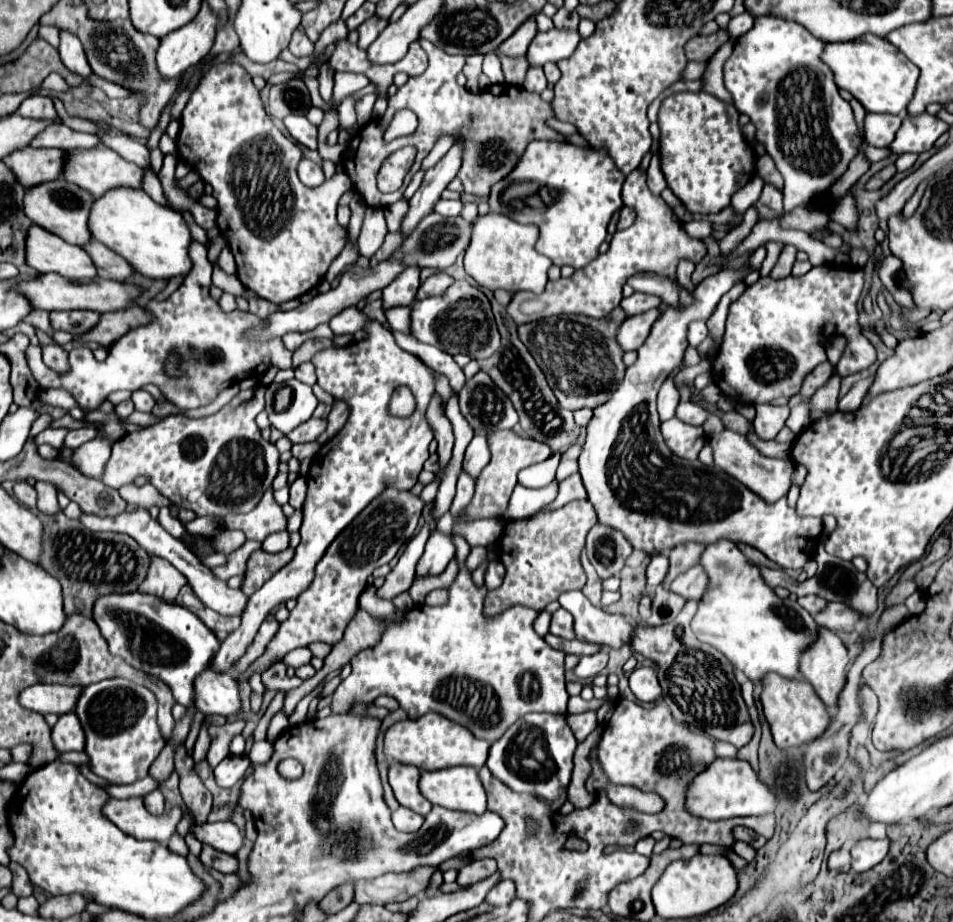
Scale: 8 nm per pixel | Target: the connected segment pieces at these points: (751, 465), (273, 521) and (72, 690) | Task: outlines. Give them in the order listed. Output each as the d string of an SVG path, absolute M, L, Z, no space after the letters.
M727 429L721 431L719 435L711 437L711 447L713 447L713 455L715 455L715 465L719 469L723 469L725 473L729 473L731 477L735 477L737 481L741 481L743 485L747 485L747 489L755 491L755 495L763 497L763 501L775 503L777 499L781 499L789 493L793 465L787 459L765 457L745 439L745 435L739 435L739 433L727 431Z
M269 489L263 495L261 503L253 511L249 511L249 513L229 513L225 517L225 527L243 531L247 539L263 541L271 533L285 531L287 519L283 515L281 507L273 499L273 489Z
M37 683L27 687L19 701L23 707L33 709L41 715L55 713L55 715L65 715L75 711L75 701L79 699L79 693L83 687L77 685L47 685L47 683Z

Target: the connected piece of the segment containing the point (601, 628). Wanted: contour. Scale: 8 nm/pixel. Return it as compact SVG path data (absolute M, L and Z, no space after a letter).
M567 591L559 597L563 609L567 609L575 619L577 639L587 643L597 643L609 649L619 649L631 643L635 625L625 615L605 613L587 601L581 591Z

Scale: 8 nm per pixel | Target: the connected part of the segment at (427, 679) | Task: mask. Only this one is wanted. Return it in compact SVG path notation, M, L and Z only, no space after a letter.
M459 535L451 537L457 549L457 561L461 571L455 583L449 587L449 601L441 607L413 607L407 611L403 621L395 621L393 615L397 607L391 601L383 601L375 595L375 587L369 587L359 597L359 607L365 609L375 617L375 621L387 621L387 629L383 637L373 647L363 649L351 659L351 675L341 681L341 685L333 693L331 711L333 713L347 713L357 703L373 703L379 695L391 695L399 701L401 709L407 711L411 719L425 715L427 711L435 711L445 715L451 721L461 723L477 739L485 739L489 743L497 741L517 719L533 711L547 711L547 713L567 713L567 691L565 691L565 675L563 675L563 661L565 653L555 651L539 637L533 629L533 619L537 611L527 607L511 607L505 613L485 619L483 617L483 599L487 589L477 589L471 581L471 573L465 569L465 559L469 555L467 541L461 541Z

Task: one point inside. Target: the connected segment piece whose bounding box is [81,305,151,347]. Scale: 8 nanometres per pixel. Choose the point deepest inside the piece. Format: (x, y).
(111, 326)

